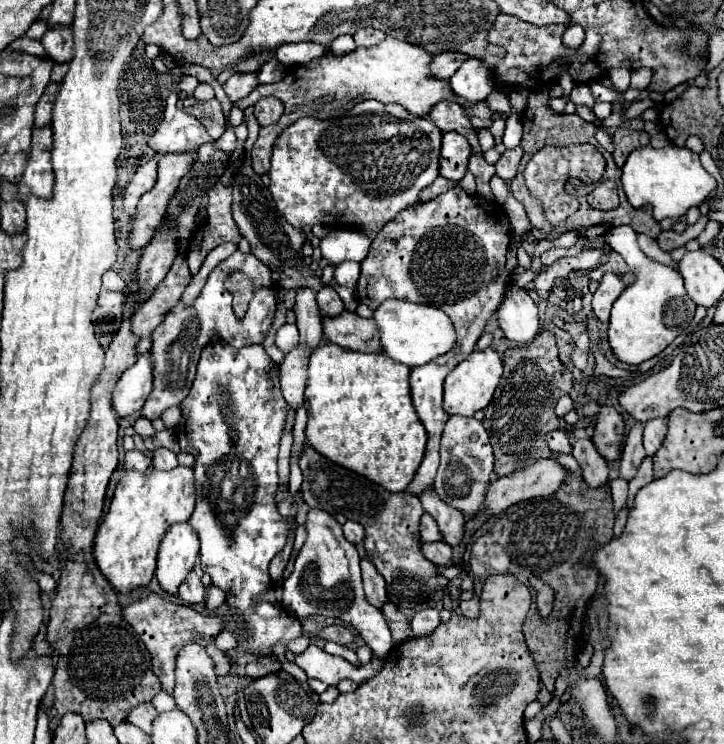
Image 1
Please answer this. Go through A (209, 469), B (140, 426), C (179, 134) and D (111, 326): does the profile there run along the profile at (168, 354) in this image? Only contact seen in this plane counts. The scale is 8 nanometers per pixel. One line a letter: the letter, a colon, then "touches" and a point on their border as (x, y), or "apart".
A: touches (195, 374)
B: touches (146, 418)
C: apart
D: apart

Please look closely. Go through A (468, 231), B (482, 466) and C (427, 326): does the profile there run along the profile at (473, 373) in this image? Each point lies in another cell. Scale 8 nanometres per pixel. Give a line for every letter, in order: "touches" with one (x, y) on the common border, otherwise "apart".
A: touches (444, 381)
B: touches (461, 415)
C: apart

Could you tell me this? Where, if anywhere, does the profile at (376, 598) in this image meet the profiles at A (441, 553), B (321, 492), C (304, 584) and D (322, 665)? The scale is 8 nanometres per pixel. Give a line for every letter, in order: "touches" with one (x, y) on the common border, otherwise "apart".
A: apart
B: touches (380, 574)
C: touches (363, 588)
D: apart

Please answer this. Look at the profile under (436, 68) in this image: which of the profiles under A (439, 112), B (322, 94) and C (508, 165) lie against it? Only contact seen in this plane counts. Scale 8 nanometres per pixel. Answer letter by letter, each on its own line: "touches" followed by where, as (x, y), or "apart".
A: apart
B: touches (433, 76)
C: apart

